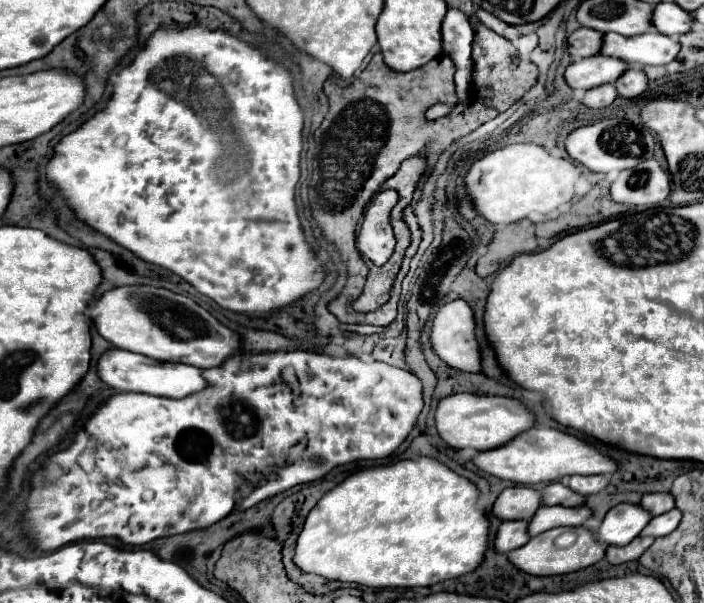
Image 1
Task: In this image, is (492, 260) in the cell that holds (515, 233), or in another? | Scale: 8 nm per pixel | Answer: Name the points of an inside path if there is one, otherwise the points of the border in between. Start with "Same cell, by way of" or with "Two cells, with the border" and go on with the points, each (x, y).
Same cell, by way of (503, 247)

